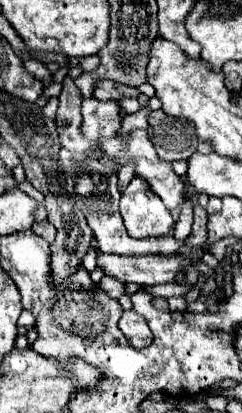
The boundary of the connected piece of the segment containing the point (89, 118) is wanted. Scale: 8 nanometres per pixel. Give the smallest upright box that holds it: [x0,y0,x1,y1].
[81,98,121,138]

